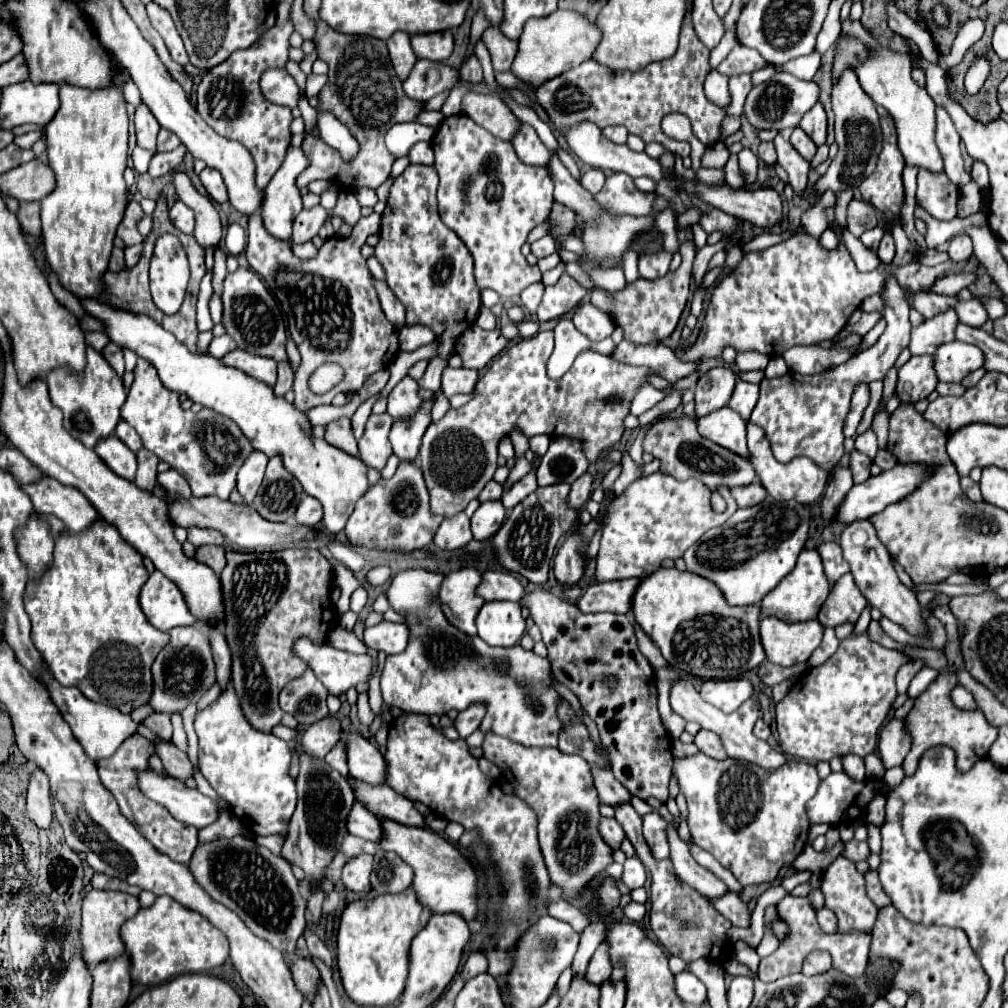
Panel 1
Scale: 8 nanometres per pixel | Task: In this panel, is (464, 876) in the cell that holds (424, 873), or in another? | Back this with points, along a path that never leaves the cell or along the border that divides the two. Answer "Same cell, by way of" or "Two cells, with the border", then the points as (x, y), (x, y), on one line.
Same cell, by way of (430, 878)

